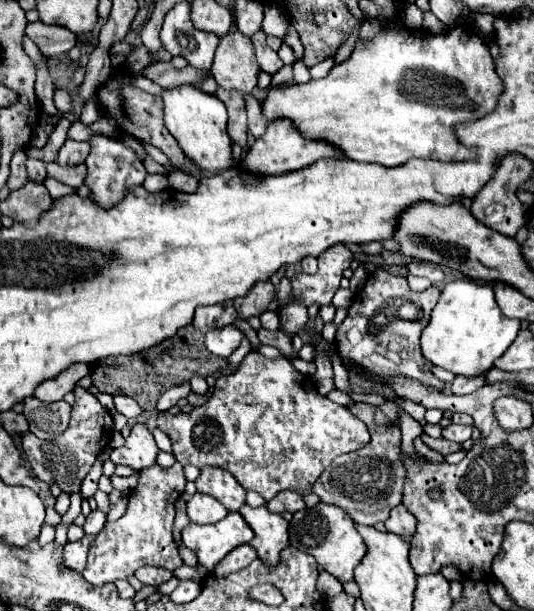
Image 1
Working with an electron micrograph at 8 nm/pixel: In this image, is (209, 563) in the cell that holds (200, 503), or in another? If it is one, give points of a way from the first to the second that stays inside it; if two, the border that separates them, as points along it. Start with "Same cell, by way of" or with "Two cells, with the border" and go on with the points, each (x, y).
Two cells, with the border (191, 523), (197, 523), (200, 525), (216, 524), (217, 522), (220, 522), (228, 514), (228, 512)

